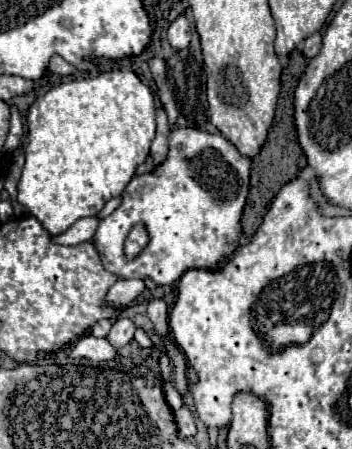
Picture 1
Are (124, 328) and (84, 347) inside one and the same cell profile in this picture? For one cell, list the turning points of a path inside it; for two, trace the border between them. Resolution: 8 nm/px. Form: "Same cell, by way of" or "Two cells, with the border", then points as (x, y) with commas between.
Two cells, with the border (107, 337), (107, 340), (109, 340), (109, 342), (111, 342), (113, 346), (116, 346), (118, 349), (122, 351)

